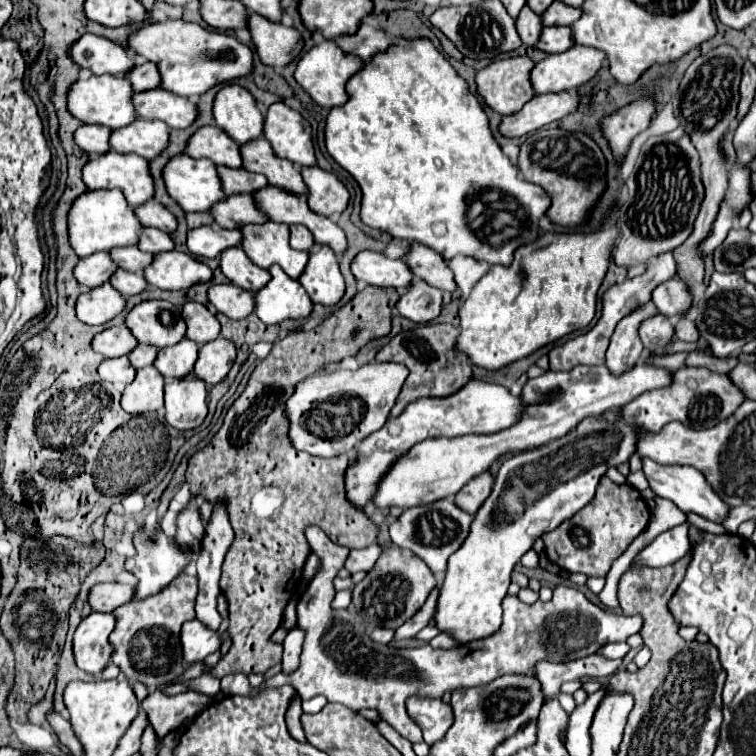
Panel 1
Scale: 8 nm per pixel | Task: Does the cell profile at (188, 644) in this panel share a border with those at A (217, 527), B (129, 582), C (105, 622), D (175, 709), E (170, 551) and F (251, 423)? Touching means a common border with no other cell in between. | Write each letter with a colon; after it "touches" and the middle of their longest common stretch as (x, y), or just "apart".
A: touches (205, 625)
B: apart
C: apart
D: apart
E: apart
F: touches (194, 662)

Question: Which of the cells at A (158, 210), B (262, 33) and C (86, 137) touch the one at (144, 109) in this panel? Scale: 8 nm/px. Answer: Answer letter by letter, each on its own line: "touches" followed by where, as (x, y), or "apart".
A: apart
B: apart
C: apart

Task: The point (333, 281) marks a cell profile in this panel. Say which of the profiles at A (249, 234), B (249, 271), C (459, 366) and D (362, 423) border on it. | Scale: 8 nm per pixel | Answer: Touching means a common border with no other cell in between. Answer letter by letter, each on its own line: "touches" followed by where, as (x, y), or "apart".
A: touches (304, 266)
B: apart
C: apart
D: apart

